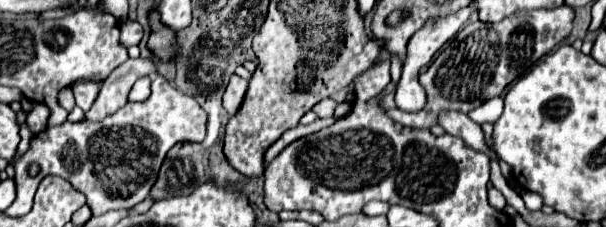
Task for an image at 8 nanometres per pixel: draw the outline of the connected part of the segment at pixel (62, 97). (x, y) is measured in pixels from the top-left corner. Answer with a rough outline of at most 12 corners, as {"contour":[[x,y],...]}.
{"contour":[[70,87],[58,95],[60,105],[70,112],[76,106]]}

